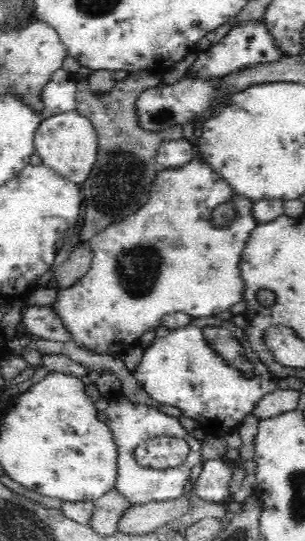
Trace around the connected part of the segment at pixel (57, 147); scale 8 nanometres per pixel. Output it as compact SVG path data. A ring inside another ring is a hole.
M77 110L44 119L36 129L34 144L36 154L42 159L42 165L52 168L62 178L72 182L84 182L95 168L98 151L97 132L92 121Z

